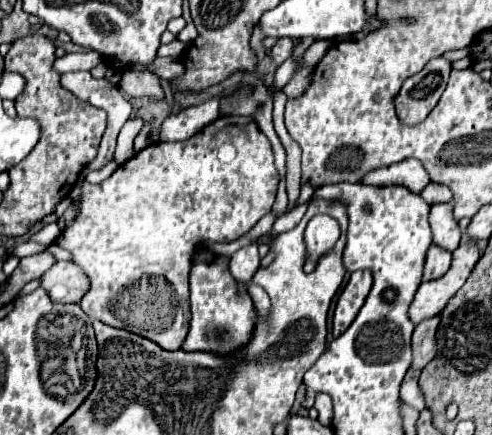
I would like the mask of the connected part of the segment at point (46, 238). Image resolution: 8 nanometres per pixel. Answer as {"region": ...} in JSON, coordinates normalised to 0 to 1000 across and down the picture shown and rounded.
{"region":[[[108,510],[91,520],[79,533],[63,533],[59,538],[59,556],[98,561],[108,554],[122,536],[116,510]]]}

